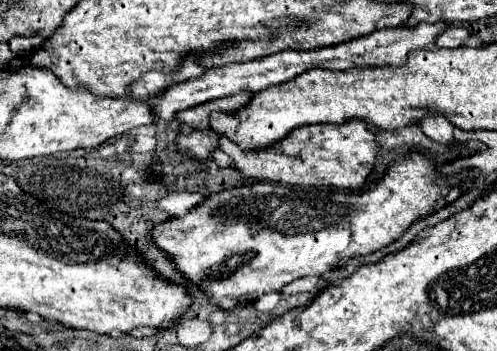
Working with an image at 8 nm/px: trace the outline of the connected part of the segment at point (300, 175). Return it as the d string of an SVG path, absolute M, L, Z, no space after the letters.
M350 119L340 127L328 123L324 123L324 127L300 127L300 131L292 131L292 135L276 143L276 147L264 147L264 151L246 153L226 135L220 135L218 147L232 157L234 167L247 178L288 185L360 189L376 161L374 135L360 119Z

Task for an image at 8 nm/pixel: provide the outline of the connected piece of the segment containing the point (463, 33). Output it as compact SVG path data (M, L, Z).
M454 25L454 27L448 27L448 31L444 31L444 33L436 39L436 45L438 45L438 47L460 47L460 45L466 41L466 37L470 37L470 35L472 35L470 29Z

